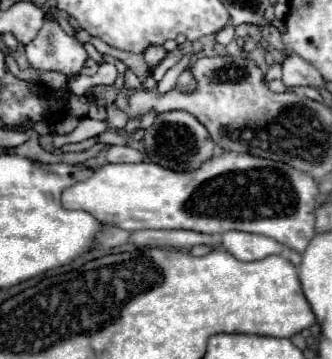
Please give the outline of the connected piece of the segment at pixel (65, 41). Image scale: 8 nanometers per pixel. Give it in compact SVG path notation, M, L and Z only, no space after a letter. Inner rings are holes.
M48 17L44 19L36 39L26 45L26 57L28 63L38 71L52 69L64 75L80 73L84 61L88 59L82 43L66 35L62 27Z

